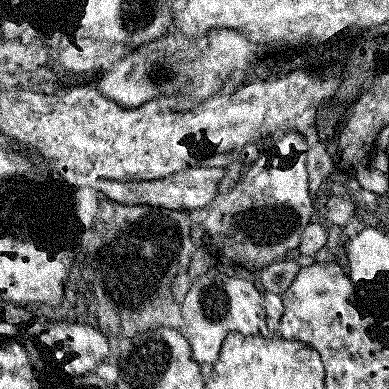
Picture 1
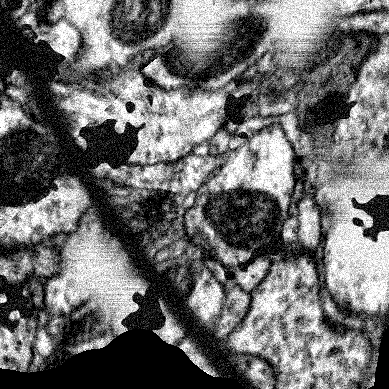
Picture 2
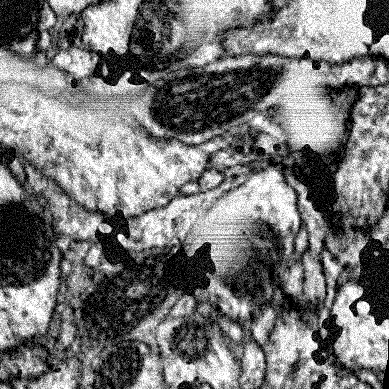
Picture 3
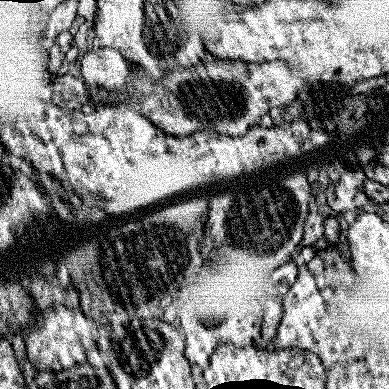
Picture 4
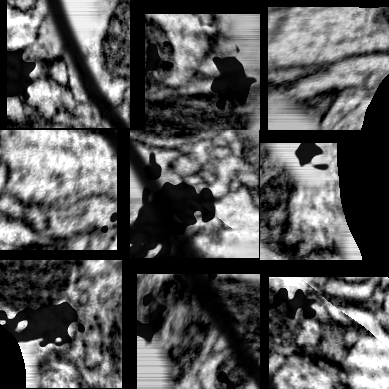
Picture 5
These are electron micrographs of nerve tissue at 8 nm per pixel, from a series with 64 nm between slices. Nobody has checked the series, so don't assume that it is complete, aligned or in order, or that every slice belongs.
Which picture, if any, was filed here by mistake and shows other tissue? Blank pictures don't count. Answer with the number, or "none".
none

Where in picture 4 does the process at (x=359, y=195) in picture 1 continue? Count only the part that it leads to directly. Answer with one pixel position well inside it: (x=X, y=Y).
(x=379, y=193)

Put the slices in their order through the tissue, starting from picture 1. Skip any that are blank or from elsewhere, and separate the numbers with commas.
1, 4, 2, 3, 5

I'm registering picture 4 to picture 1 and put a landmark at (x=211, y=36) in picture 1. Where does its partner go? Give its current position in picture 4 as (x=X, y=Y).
(x=251, y=70)

